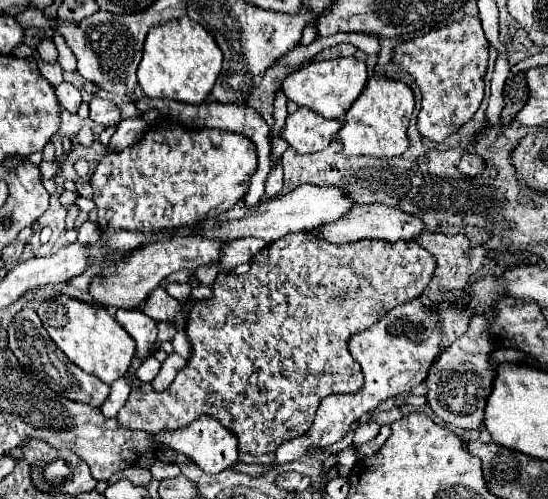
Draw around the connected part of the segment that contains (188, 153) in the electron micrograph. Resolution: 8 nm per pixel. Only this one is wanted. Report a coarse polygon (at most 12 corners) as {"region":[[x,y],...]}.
{"region":[[161,119],[99,161],[101,233],[153,233],[245,197],[245,135]]}

